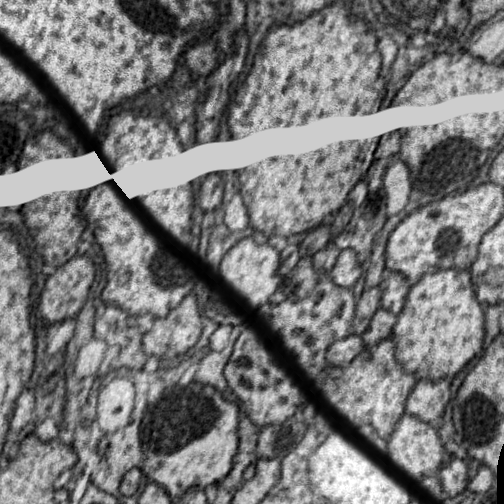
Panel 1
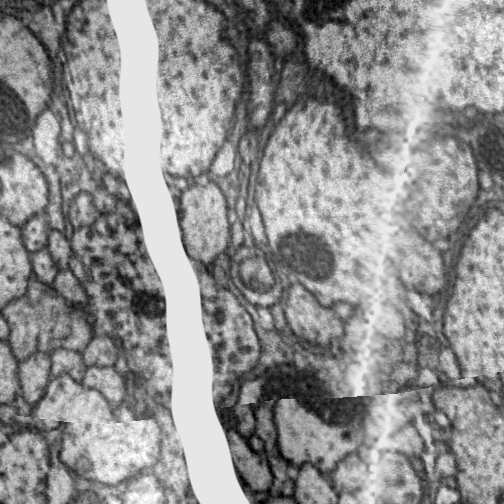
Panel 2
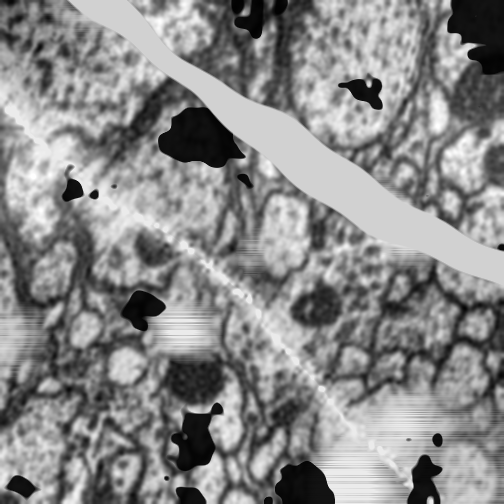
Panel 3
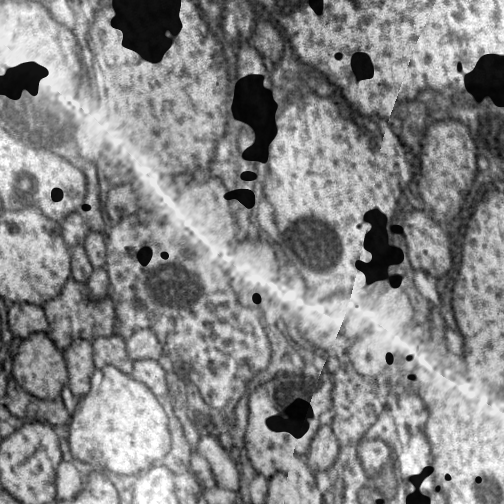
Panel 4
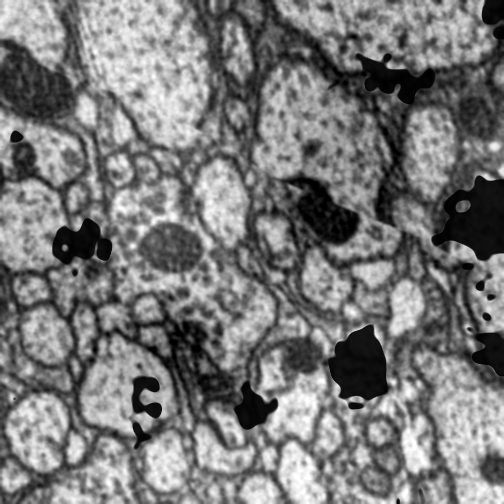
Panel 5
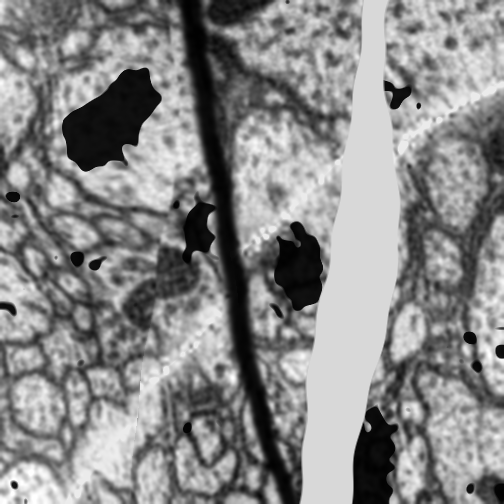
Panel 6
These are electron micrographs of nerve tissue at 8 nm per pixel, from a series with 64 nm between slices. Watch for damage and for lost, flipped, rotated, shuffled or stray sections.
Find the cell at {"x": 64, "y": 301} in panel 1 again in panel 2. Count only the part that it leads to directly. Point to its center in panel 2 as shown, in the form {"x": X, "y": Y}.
{"x": 421, "y": 265}

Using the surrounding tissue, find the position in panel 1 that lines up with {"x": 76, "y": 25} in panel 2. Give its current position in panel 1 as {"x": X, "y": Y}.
{"x": 370, "y": 59}

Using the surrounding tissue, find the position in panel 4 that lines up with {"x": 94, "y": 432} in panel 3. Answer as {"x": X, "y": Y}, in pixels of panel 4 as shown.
{"x": 399, "y": 416}

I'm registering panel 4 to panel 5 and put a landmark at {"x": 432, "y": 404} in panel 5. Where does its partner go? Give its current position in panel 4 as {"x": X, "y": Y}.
{"x": 431, "y": 424}

